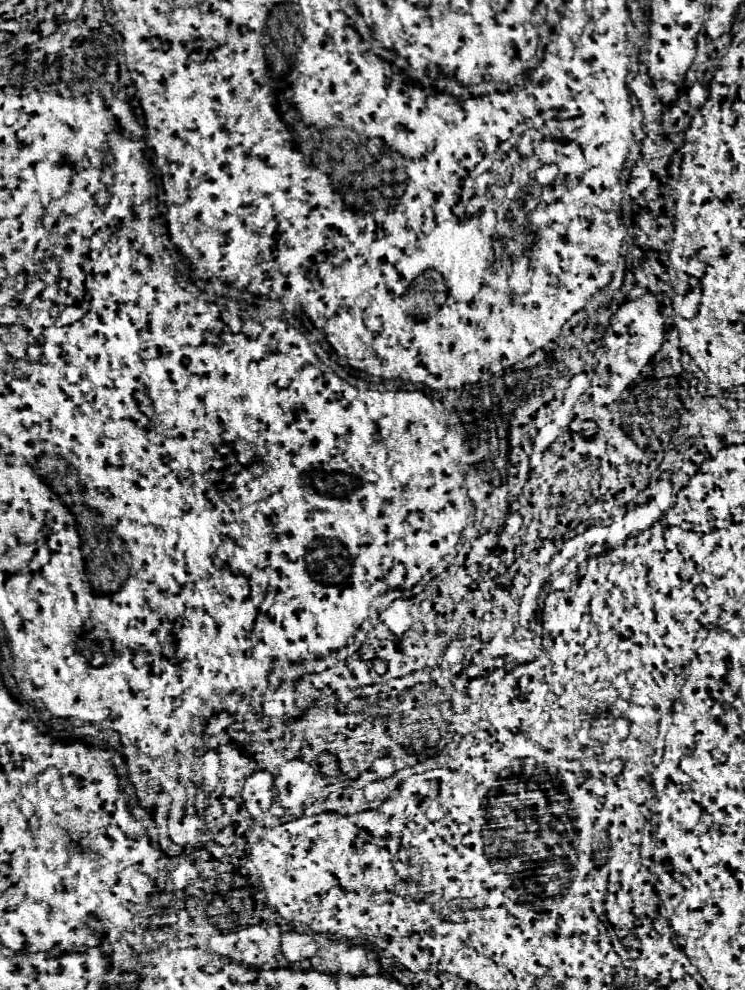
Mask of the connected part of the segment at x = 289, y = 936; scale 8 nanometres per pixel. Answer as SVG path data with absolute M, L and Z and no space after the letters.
M287 930L281 934L281 956L289 964L301 964L309 962L317 954L317 942L313 934L299 932L299 930Z

